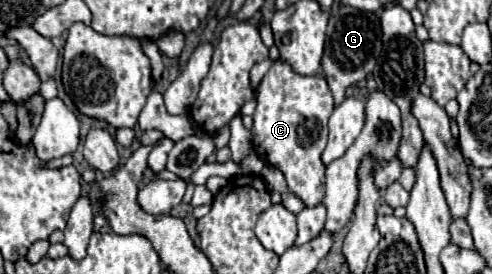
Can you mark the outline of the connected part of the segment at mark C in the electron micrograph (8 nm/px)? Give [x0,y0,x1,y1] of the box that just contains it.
[251,60,333,206]

